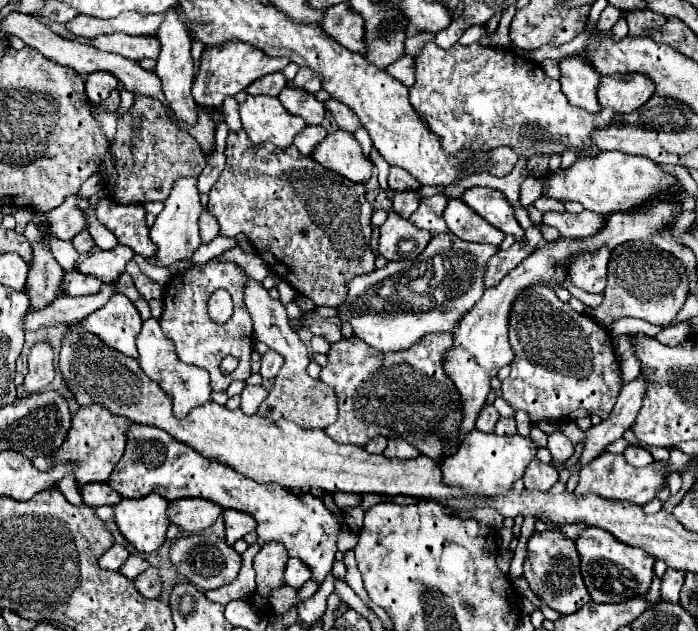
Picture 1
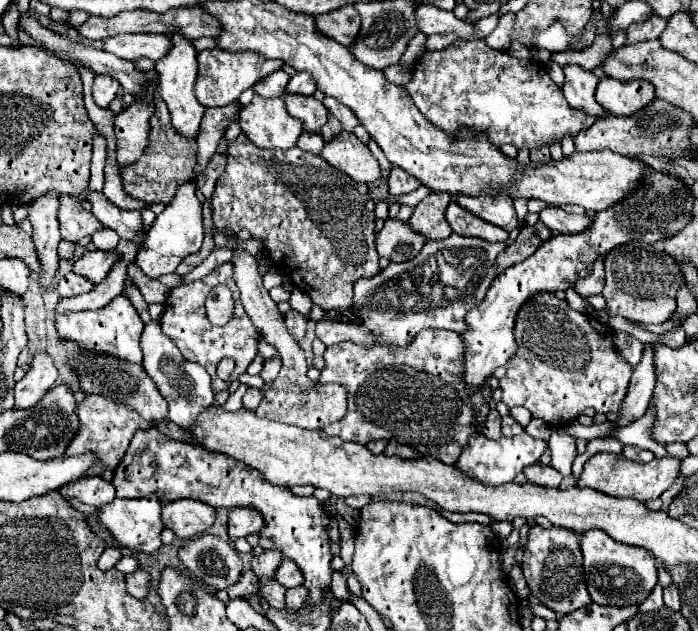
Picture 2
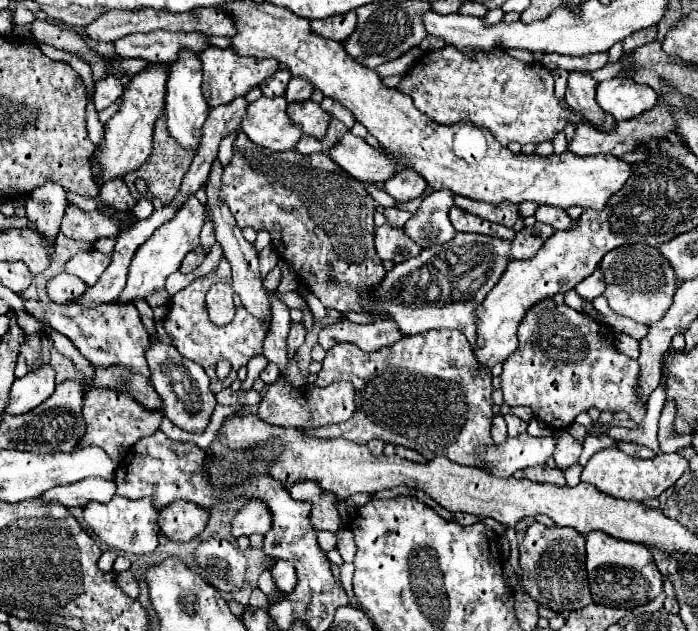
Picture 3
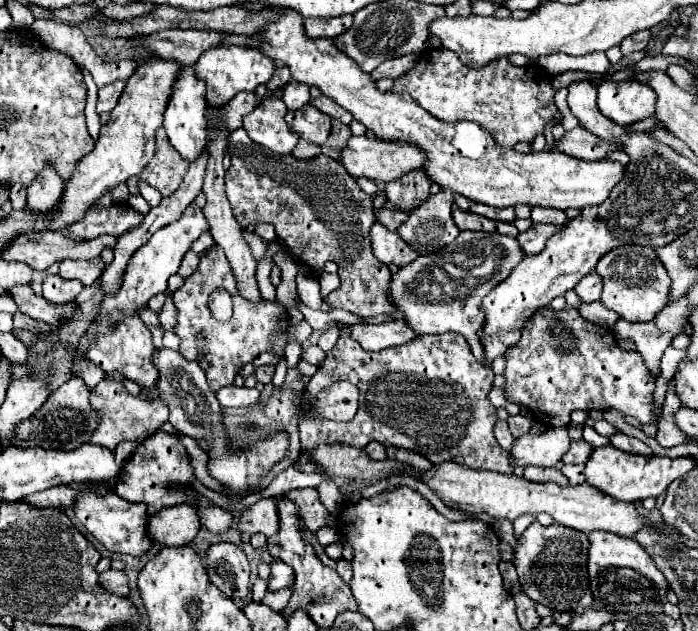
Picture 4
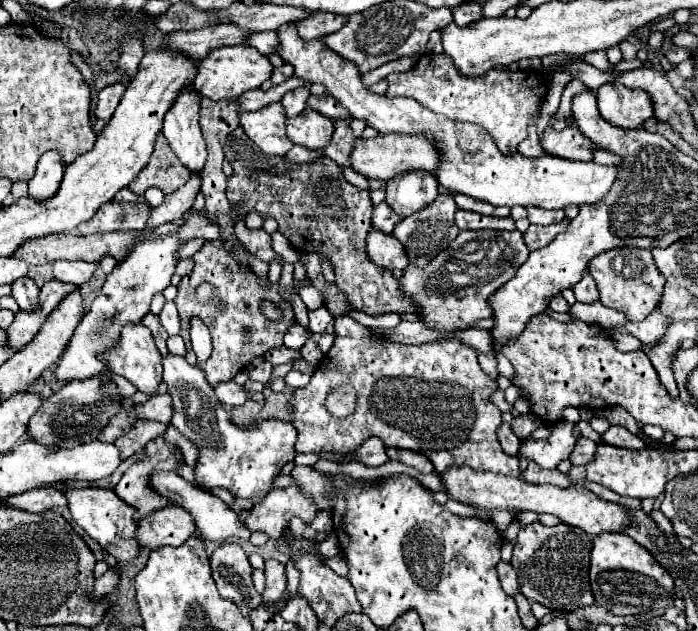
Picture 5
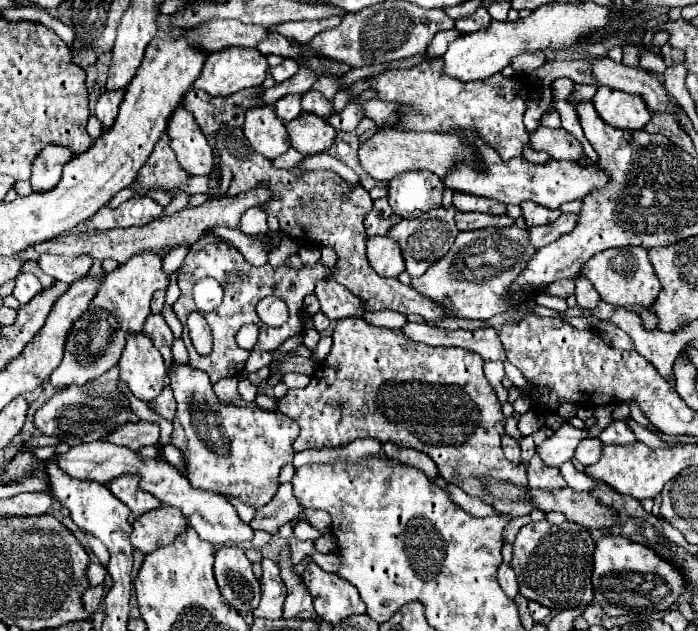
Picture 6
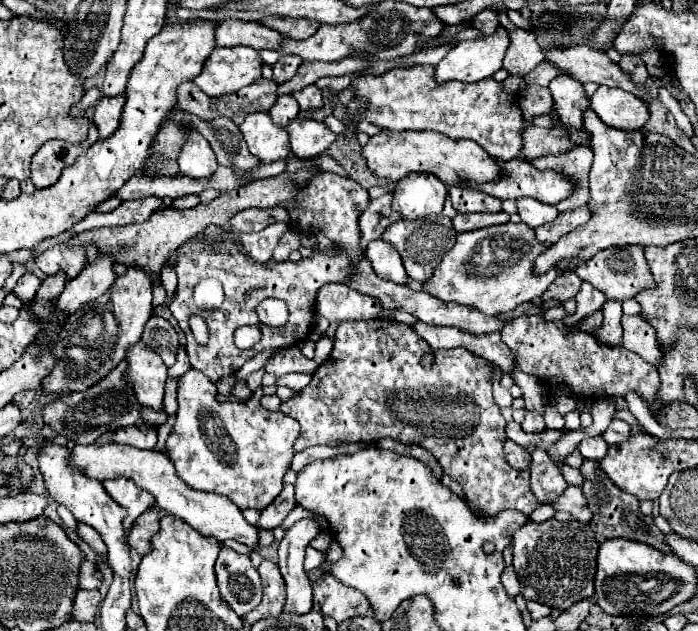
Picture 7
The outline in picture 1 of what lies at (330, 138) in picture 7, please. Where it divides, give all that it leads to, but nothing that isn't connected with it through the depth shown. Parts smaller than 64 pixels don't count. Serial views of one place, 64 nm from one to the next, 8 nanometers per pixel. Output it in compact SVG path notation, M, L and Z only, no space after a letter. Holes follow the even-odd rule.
M286 86L282 92L280 92L280 102L282 106L294 114L294 116L300 116L304 118L304 122L308 126L318 126L322 120L324 120L324 104L318 102L312 94L300 90L300 88L290 88Z

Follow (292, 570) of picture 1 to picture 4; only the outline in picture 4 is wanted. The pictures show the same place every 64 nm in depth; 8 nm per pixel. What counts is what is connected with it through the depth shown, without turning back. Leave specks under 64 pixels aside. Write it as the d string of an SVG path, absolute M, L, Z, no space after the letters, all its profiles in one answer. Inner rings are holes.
M272 560L270 562L270 578L268 578L268 590L276 592L280 588L286 588L292 584L292 568L288 564L284 564L282 560Z

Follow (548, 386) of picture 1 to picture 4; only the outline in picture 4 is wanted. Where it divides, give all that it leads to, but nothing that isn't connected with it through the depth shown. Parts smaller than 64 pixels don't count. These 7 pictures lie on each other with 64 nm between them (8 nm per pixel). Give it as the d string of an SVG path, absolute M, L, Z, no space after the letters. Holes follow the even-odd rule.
M566 306L560 312L554 312L550 308L546 308L544 312L538 310L526 322L520 342L506 352L504 378L506 378L506 386L504 386L506 398L514 404L524 404L534 416L538 416L534 420L548 428L566 426L570 422L572 410L590 412L590 410L616 408L626 416L636 418L640 424L650 424L662 418L662 410L658 412L654 410L656 378L652 376L652 372L648 372L648 366L644 366L640 352L622 350L610 328L602 328L584 320L578 314L578 310L572 306Z

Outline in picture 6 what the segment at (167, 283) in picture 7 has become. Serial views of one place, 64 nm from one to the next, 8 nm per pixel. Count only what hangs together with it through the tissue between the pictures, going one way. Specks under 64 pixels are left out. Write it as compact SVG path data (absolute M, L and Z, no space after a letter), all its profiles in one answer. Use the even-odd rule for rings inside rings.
M188 246L174 248L174 250L164 258L162 270L164 270L164 274L166 274L166 278L168 278L168 280L172 280L172 278L174 278L174 274L176 274L176 270L182 266L182 260L184 260L184 256L186 256L186 250L188 250Z

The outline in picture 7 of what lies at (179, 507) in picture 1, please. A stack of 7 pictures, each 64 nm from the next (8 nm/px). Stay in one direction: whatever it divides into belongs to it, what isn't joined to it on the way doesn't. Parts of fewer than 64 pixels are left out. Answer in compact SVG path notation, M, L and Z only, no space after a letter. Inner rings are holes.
M150 508L136 518L136 522L130 530L130 536L128 536L130 548L134 548L140 556L148 554L150 552L150 538L156 530L158 530L158 512L152 512L152 508Z

